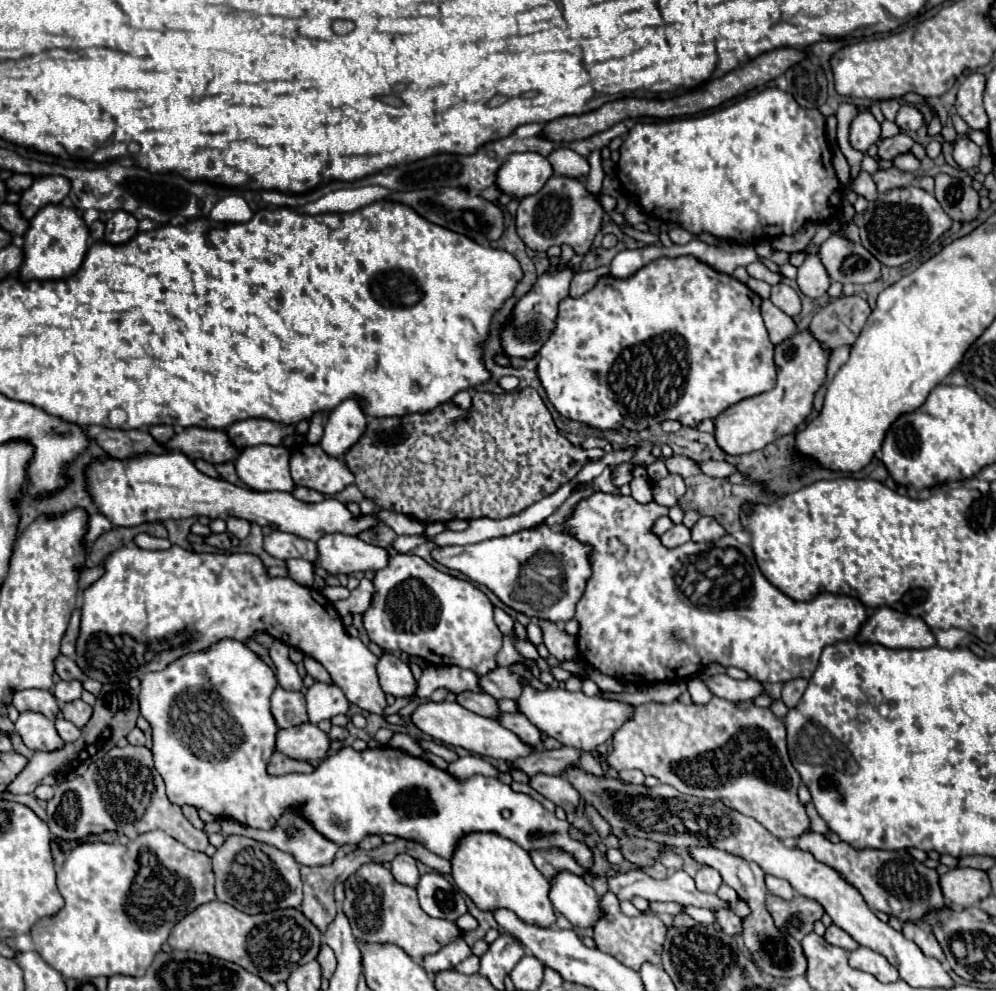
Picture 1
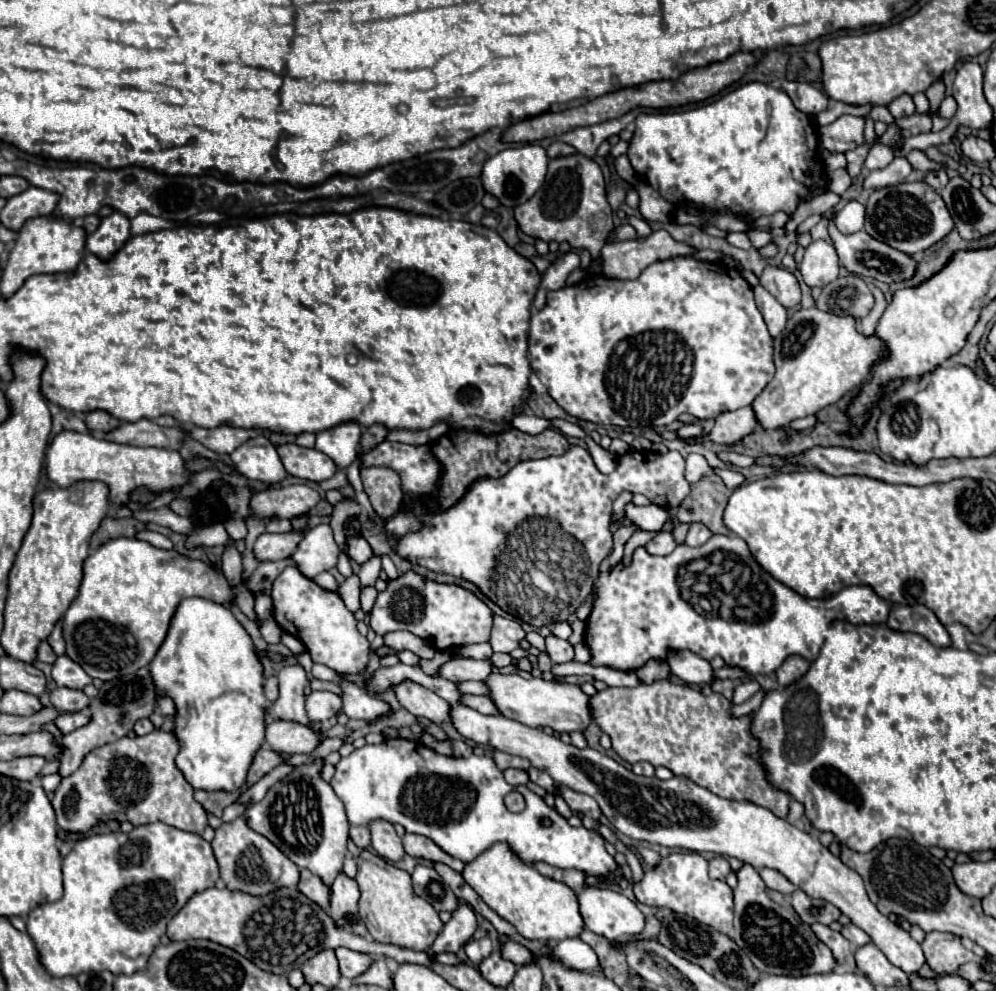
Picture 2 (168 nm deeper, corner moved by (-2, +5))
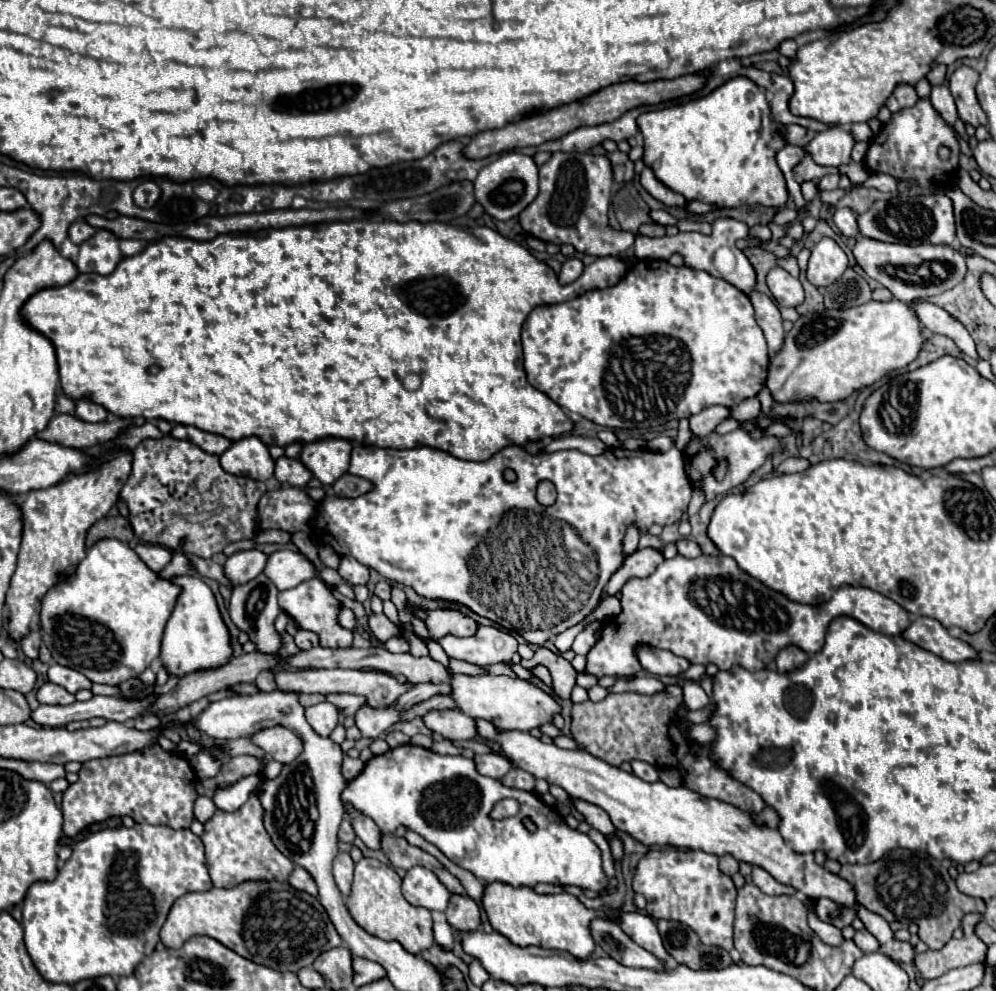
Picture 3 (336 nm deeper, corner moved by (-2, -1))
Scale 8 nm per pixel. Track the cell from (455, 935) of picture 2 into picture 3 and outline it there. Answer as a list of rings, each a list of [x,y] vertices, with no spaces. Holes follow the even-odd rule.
[[[452,893],[446,909],[446,919],[454,929],[474,931],[480,927],[480,907],[470,895]]]

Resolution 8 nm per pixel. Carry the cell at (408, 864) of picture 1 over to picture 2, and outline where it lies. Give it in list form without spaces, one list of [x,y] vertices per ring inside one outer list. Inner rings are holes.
[[[388,821],[370,823],[370,833],[372,833],[372,847],[382,859],[400,861],[406,855],[402,839],[396,835],[394,827]]]

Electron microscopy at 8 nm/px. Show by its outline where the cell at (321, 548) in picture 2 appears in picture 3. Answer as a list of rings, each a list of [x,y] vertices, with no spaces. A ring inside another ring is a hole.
[[[282,549],[268,555],[266,567],[262,571],[280,591],[292,589],[300,585],[302,581],[308,581],[318,575],[318,571],[312,567],[312,563],[296,551]]]

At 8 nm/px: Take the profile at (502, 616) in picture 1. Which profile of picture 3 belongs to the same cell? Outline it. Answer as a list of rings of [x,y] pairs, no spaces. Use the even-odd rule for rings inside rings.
[[[478,627],[472,637],[454,637],[444,635],[440,641],[448,657],[468,661],[478,667],[488,667],[494,663],[510,663],[518,641],[504,629],[496,627]]]

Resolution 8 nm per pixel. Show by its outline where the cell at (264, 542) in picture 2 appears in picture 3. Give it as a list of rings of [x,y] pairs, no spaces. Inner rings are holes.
[[[258,549],[236,553],[236,555],[228,557],[228,561],[224,563],[224,575],[232,587],[244,585],[262,573],[266,559],[268,559],[268,555],[260,553]]]

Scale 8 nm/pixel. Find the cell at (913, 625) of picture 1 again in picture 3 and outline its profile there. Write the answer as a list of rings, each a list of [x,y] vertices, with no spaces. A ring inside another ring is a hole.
[[[918,617],[904,631],[904,639],[942,657],[944,661],[960,663],[960,661],[976,661],[978,651],[970,647],[966,641],[952,637],[936,619]]]

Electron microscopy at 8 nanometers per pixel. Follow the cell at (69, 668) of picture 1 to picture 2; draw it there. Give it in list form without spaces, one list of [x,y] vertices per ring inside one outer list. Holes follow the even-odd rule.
[[[42,641],[40,647],[38,647],[38,661],[44,661],[44,663],[54,663],[56,661],[56,653],[52,651],[50,643],[48,641]]]

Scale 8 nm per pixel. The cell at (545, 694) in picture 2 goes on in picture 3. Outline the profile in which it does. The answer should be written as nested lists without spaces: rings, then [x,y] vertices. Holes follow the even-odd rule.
[[[454,673],[450,679],[450,697],[456,701],[458,711],[474,717],[474,719],[486,719],[500,731],[530,731],[534,727],[540,727],[542,723],[550,723],[554,713],[560,713],[558,703],[552,695],[544,693],[542,689],[534,687],[532,683],[524,679],[512,679],[506,675],[460,675]]]

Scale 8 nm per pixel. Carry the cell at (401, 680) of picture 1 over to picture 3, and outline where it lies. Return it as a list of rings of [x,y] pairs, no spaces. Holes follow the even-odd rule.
[[[456,709],[430,711],[424,715],[424,723],[430,731],[440,733],[450,741],[470,741],[478,737],[478,729],[474,727],[476,721]]]

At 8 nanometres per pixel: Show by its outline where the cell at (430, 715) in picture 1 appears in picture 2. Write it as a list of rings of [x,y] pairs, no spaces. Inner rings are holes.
[[[462,703],[450,707],[450,721],[464,739],[470,739],[480,747],[526,757],[532,761],[532,767],[546,771],[556,783],[590,795],[600,805],[602,815],[620,833],[638,841],[660,843],[664,847],[678,847],[694,853],[716,853],[724,857],[730,855],[750,863],[754,869],[776,869],[808,897],[824,899],[838,907],[856,927],[866,931],[888,961],[898,965],[904,973],[918,973],[924,967],[926,959],[920,943],[876,909],[866,895],[862,877],[832,855],[814,835],[778,819],[772,811],[748,801],[722,799],[686,777],[662,781],[658,777],[634,775],[630,769],[600,751],[590,747],[576,749],[554,735],[546,735],[542,729],[522,725],[502,715],[482,715]]]

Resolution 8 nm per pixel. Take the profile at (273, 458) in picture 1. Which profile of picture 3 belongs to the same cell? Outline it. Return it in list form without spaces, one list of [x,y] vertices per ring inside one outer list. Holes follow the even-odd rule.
[[[258,437],[232,441],[232,445],[220,455],[220,463],[222,469],[232,475],[246,475],[258,481],[268,481],[274,475],[274,459]]]

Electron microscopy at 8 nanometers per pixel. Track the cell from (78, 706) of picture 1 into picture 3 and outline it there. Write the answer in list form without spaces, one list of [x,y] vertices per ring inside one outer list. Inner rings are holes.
[[[44,683],[36,691],[36,699],[46,705],[70,705],[76,701],[72,693],[68,693],[64,687],[58,687],[54,683]]]

